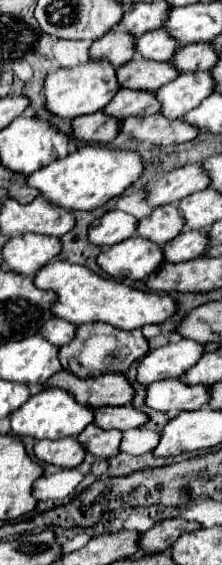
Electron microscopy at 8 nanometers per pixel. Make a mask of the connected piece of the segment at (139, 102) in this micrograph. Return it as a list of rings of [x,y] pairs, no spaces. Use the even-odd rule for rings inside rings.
[[[121,88],[117,96],[105,106],[105,112],[119,120],[127,116],[151,116],[157,114],[159,110],[161,110],[161,102],[157,100],[155,92],[129,90],[129,88]]]

